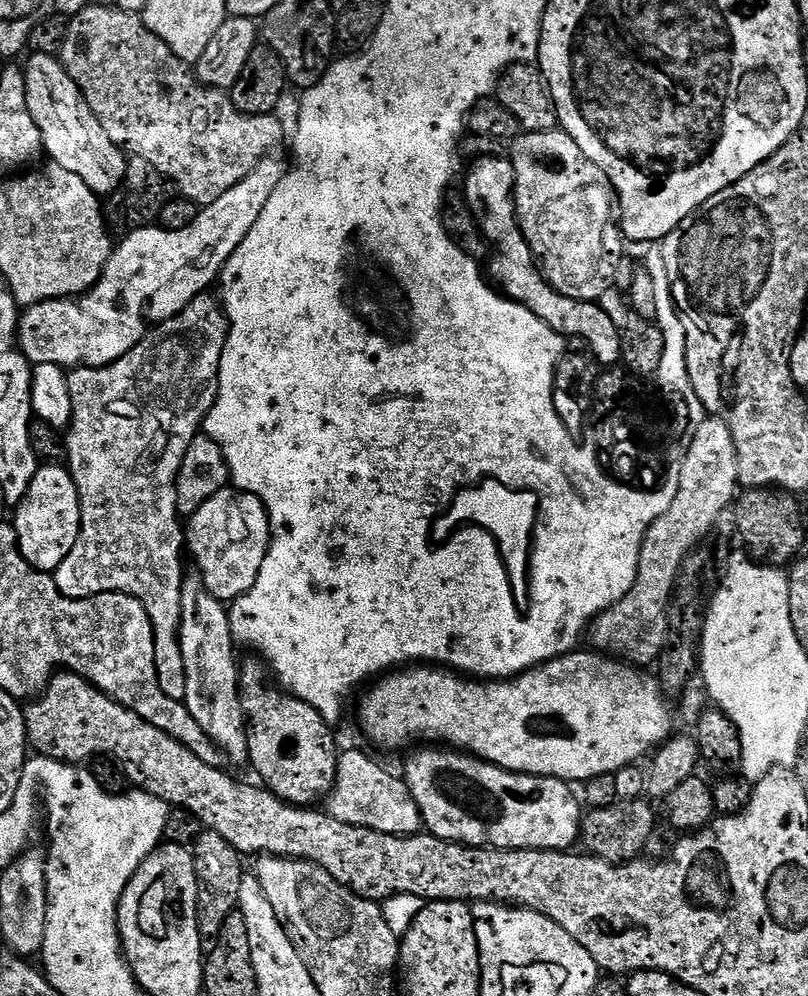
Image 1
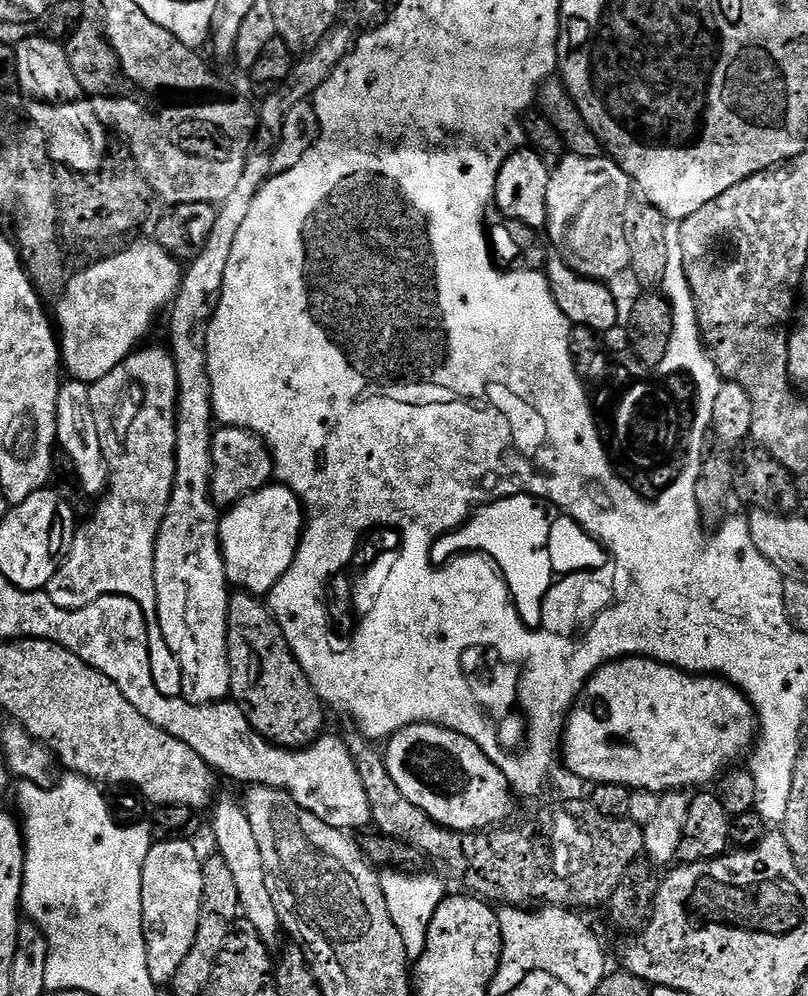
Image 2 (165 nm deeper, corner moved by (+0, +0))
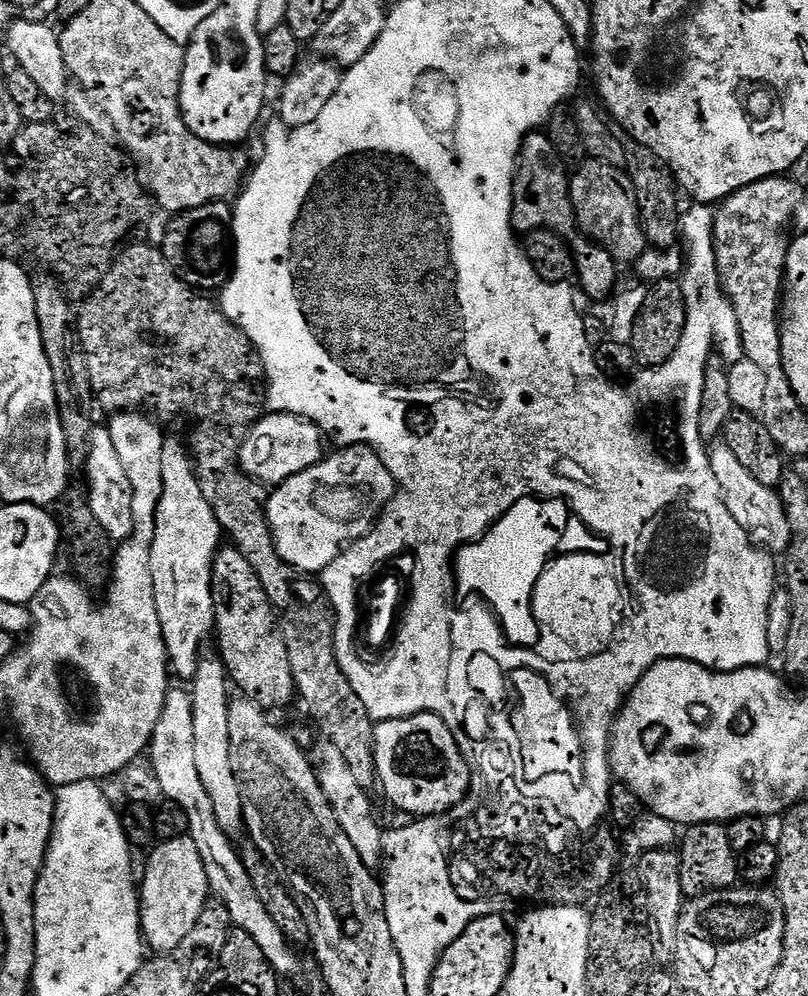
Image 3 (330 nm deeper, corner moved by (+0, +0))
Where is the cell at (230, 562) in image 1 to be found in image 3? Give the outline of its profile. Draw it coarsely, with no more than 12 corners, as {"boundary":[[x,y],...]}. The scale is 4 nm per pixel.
{"boundary":[[356,442],[275,485],[281,558],[319,574],[398,491]]}

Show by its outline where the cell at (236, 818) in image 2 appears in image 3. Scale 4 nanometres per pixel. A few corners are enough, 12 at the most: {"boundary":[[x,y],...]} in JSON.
{"boundary":[[219,658],[190,681],[194,762],[214,818],[245,831],[230,766],[230,681]]}

